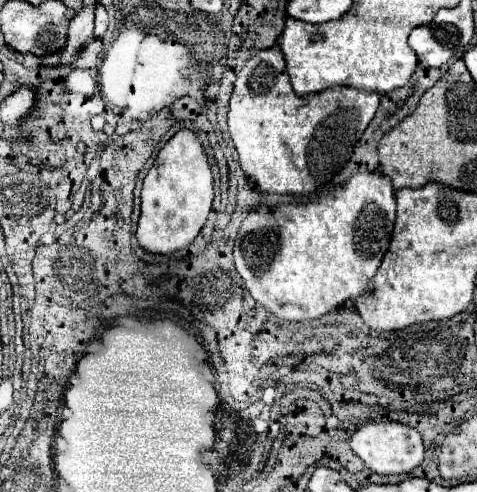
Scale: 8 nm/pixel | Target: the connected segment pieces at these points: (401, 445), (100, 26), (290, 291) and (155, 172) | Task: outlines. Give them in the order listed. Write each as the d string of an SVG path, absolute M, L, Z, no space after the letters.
M370 422L360 426L352 438L350 438L352 450L364 460L364 464L382 476L392 476L392 474L410 474L416 466L422 464L424 460L424 444L420 434L402 422Z
M98 4L98 6L96 6L96 28L94 28L94 36L96 36L96 38L104 36L106 28L108 28L108 12L104 10L104 6Z
M360 172L360 174L352 174L346 184L342 186L334 186L328 194L320 196L318 200L314 202L306 202L306 204L286 204L278 210L270 210L270 208L256 208L252 210L246 220L242 222L240 230L238 230L238 236L234 240L234 264L236 264L236 270L238 274L242 276L242 280L246 282L246 288L250 290L252 298L262 304L264 308L268 308L270 312L274 312L278 318L282 320L290 320L290 322L304 322L304 320L314 320L314 318L320 318L328 312L334 312L338 310L340 306L344 306L346 300L350 298L356 298L360 296L368 282L374 278L386 250L388 250L388 244L390 244L390 238L392 238L392 228L394 228L394 218L396 218L396 198L394 198L394 188L392 188L392 182L388 182L388 178L384 178L380 172Z
M190 128L178 130L158 152L142 186L142 214L138 220L138 244L156 254L186 248L204 226L214 200L214 182L208 156Z

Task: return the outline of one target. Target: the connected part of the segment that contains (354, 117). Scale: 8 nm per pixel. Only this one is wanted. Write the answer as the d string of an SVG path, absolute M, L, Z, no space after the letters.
M272 46L256 52L256 56L252 56L238 74L230 98L228 128L238 150L242 170L246 176L254 178L258 190L270 194L310 194L330 182L332 176L350 160L356 142L374 118L378 102L380 94L364 94L364 90L352 90L348 86L334 86L332 90L300 98L288 82L284 54L280 54L278 46Z

